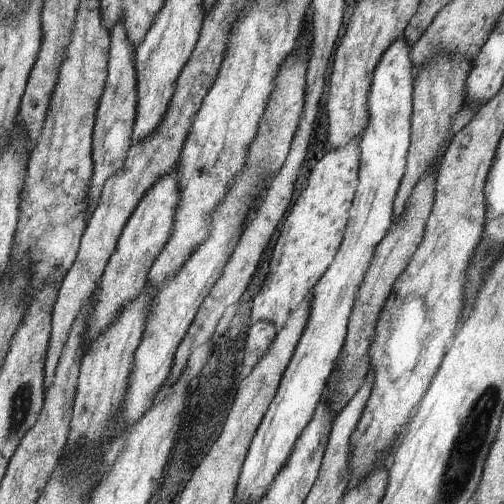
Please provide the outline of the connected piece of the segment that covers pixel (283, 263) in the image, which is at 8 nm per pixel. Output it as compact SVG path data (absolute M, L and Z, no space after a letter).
M349 140L343 148L330 150L309 172L305 188L297 196L283 222L261 288L253 297L249 318L265 321L278 331L289 312L297 308L319 277L327 270L343 236L352 198L358 184L358 142Z

